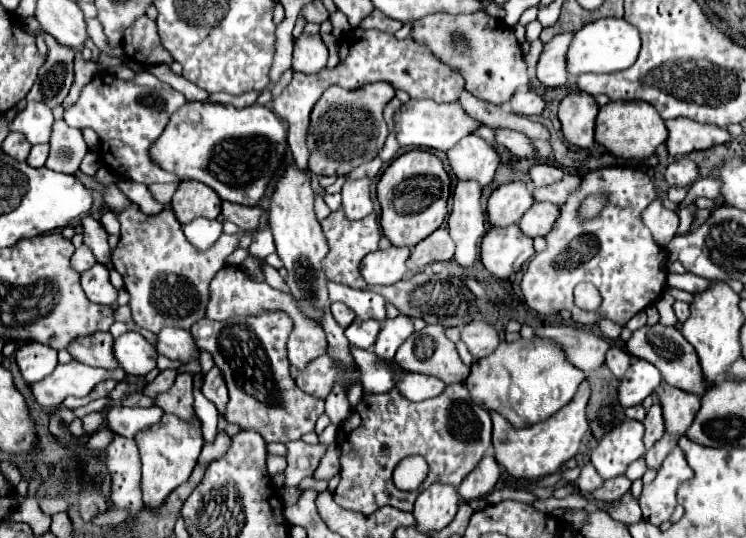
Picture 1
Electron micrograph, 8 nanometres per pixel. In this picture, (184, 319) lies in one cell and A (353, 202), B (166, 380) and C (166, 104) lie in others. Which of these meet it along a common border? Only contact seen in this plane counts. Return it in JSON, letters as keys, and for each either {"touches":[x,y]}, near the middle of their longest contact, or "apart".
{"A":"apart","B":"apart","C":{"touches":[112,170]}}

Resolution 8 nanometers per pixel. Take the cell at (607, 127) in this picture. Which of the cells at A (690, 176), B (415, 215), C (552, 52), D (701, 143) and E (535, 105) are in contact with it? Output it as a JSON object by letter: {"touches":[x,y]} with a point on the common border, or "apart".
{"A":"apart","B":"apart","C":"apart","D":{"touches":[667,131]},"E":"apart"}

